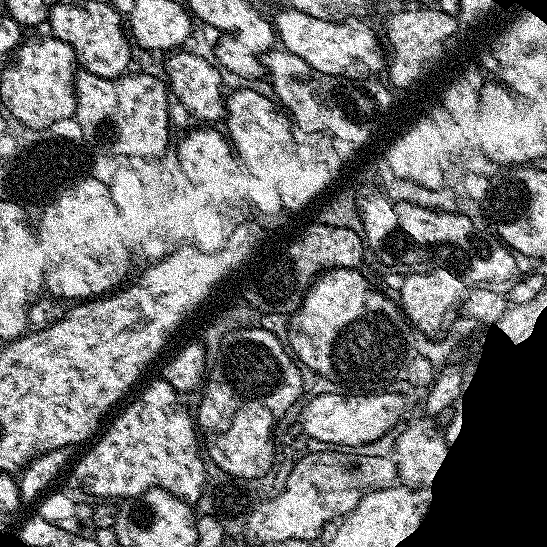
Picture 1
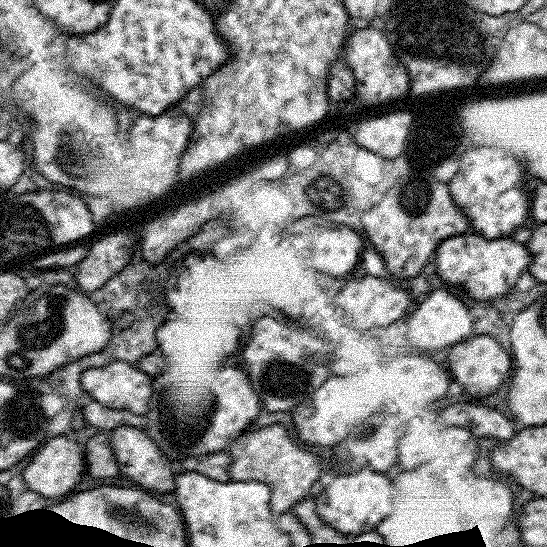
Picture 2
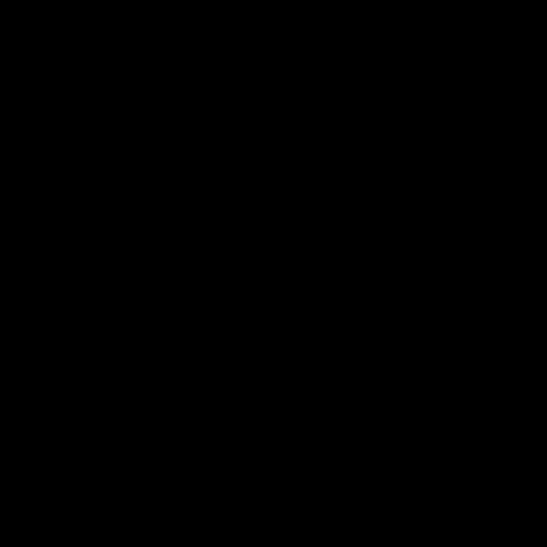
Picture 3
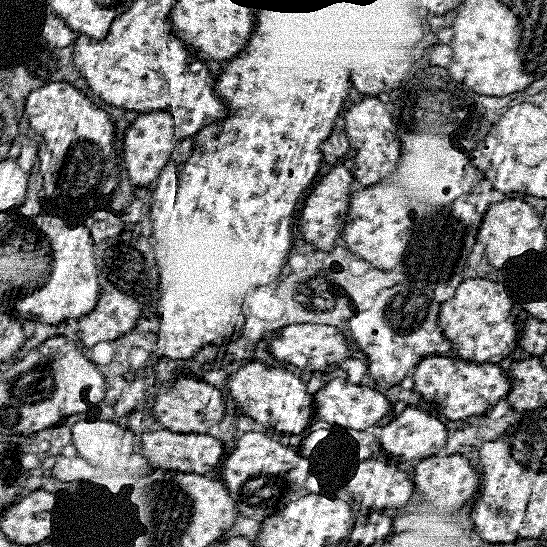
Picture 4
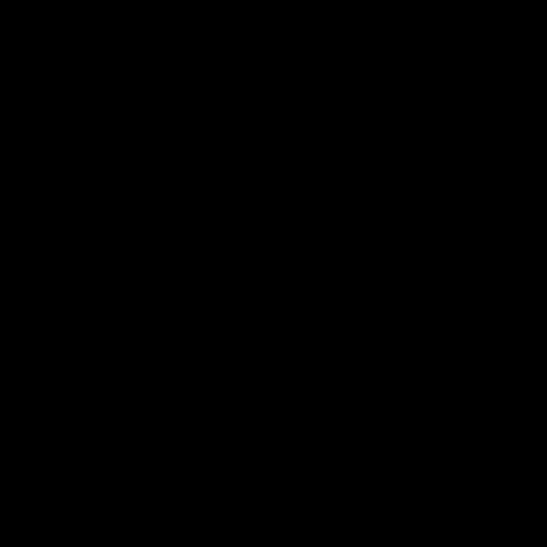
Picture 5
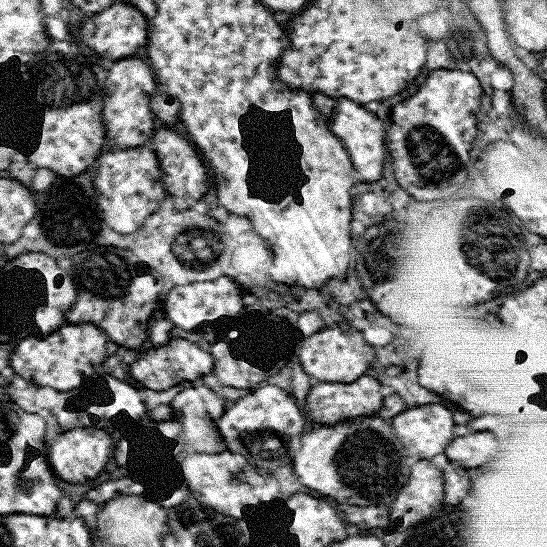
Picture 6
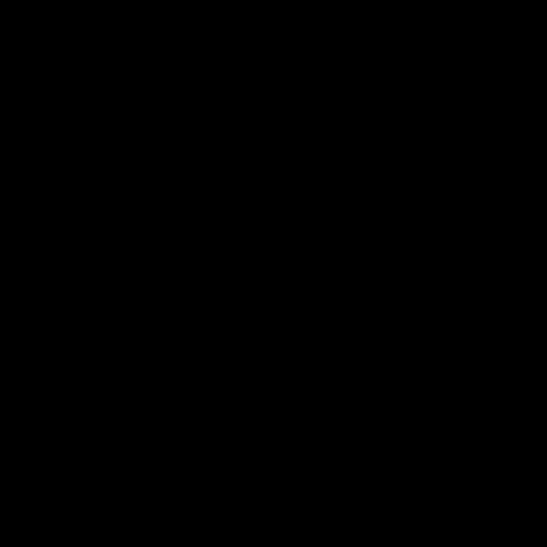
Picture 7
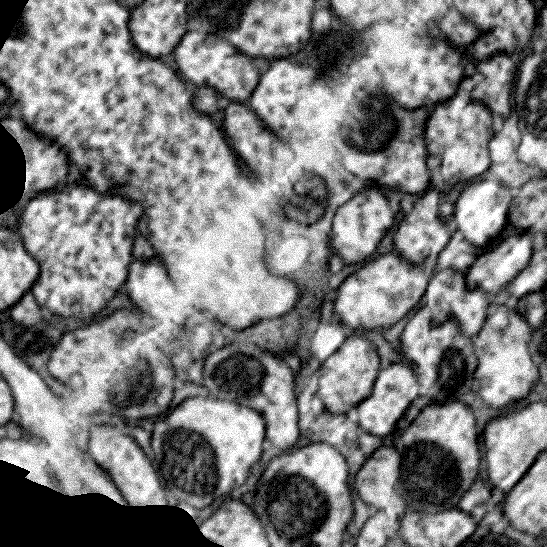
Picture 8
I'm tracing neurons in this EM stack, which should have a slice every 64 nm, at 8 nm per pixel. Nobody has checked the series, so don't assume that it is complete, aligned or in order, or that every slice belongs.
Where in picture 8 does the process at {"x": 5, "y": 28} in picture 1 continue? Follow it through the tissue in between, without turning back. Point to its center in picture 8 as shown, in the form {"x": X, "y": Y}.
{"x": 457, "y": 30}

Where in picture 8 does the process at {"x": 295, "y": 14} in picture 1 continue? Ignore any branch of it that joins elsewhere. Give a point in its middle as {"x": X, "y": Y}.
{"x": 507, "y": 375}

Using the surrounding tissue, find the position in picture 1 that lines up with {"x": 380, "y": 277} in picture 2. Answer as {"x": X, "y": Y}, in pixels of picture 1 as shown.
{"x": 181, "y": 99}

